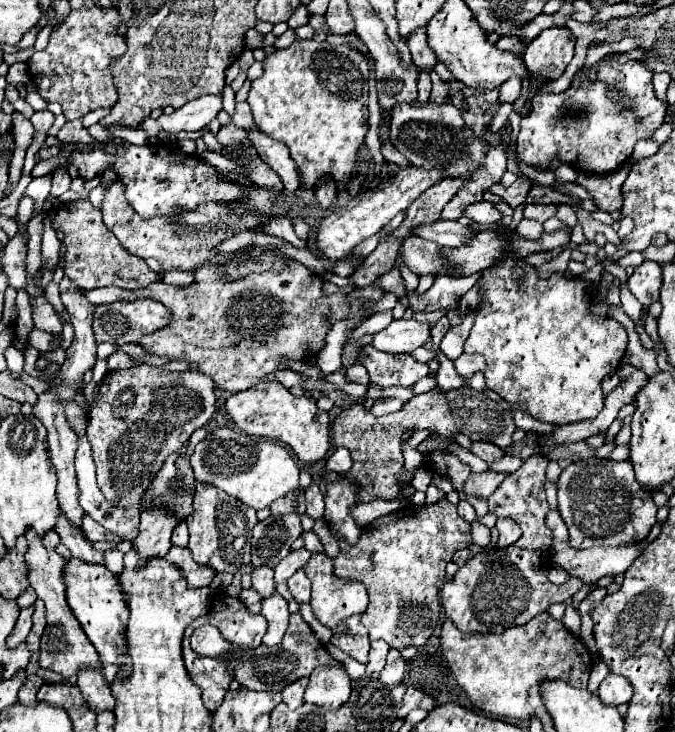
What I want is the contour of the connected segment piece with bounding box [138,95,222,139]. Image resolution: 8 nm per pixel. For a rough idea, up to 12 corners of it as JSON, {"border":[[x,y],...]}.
{"border":[[222,95],[188,101],[170,115],[144,117],[150,139],[202,131],[222,109]]}

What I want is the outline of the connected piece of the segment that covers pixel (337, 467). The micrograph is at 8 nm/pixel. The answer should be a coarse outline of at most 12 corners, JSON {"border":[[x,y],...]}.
{"border":[[336,447],[326,469],[346,473],[352,467],[348,449]]}

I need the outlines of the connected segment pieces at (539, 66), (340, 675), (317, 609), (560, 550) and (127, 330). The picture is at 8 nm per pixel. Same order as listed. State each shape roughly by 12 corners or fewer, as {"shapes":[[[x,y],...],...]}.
{"shapes":[[[548,27],[524,51],[526,69],[558,79],[574,57],[568,27]],[[320,667],[310,675],[306,703],[338,709],[350,697],[342,667]],[[332,559],[304,565],[316,619],[332,629],[368,605],[366,587],[334,577]],[[552,543],[552,559],[572,577],[596,583],[624,573],[642,555],[626,547],[572,549]],[[154,299],[94,307],[96,343],[124,345],[170,323]]]}

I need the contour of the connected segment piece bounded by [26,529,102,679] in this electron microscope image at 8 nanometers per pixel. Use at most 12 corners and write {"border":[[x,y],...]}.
{"border":[[28,529],[30,587],[46,603],[38,665],[102,669],[66,603],[62,559]]}

